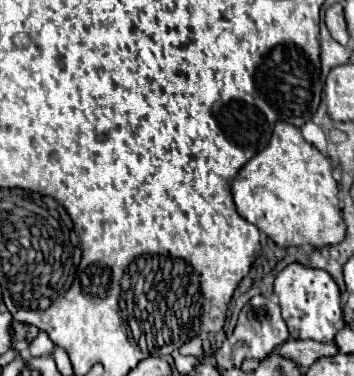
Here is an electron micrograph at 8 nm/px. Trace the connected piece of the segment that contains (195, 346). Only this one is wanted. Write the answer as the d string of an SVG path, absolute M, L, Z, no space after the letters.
M201 338L189 340L187 344L183 344L183 346L179 348L179 352L181 352L183 356L195 356L195 358L201 358L201 356L203 356L203 350L201 350Z

